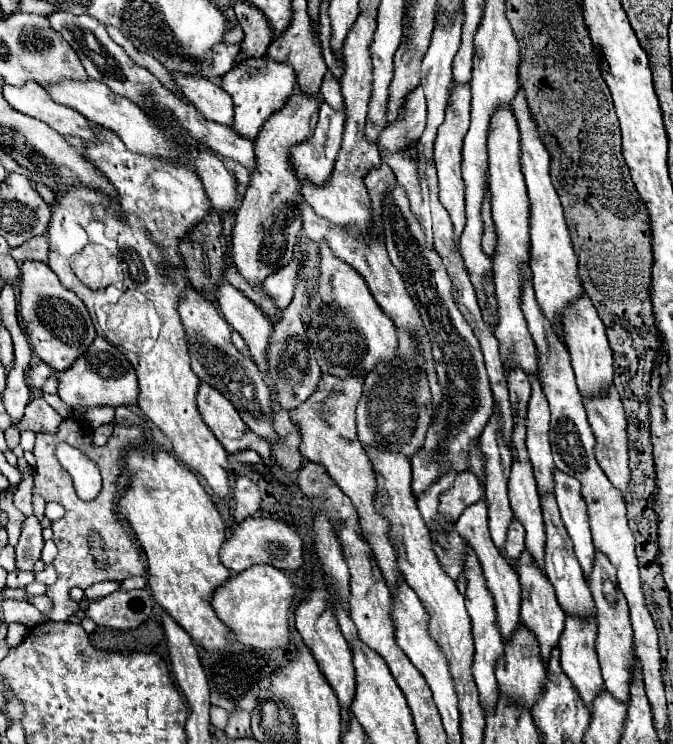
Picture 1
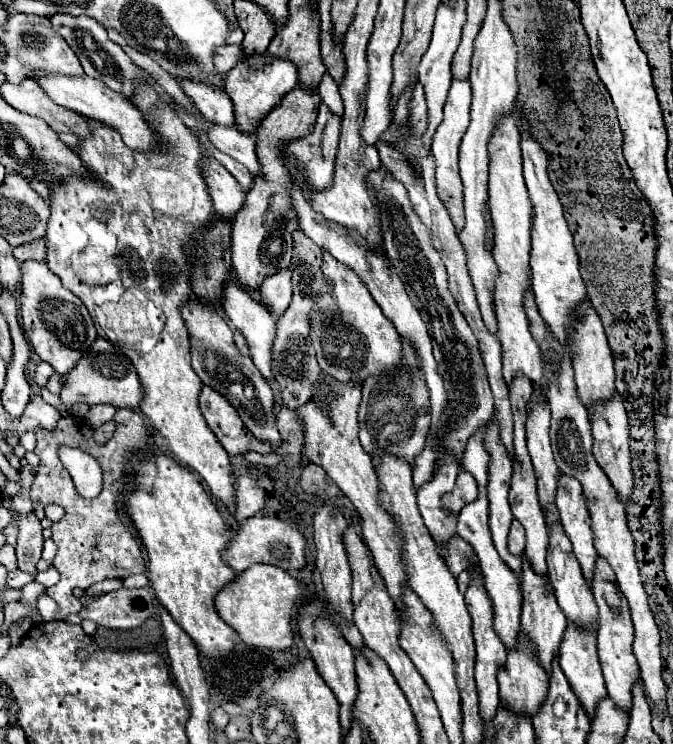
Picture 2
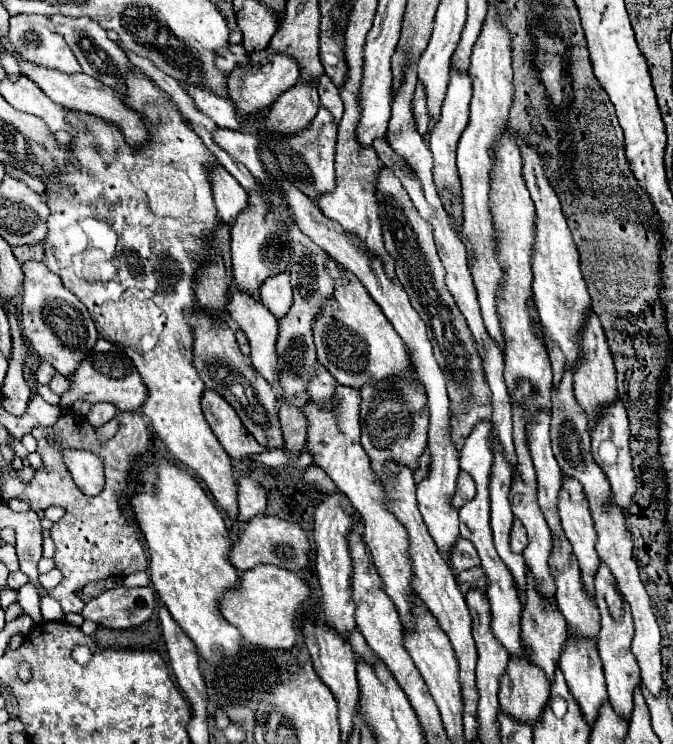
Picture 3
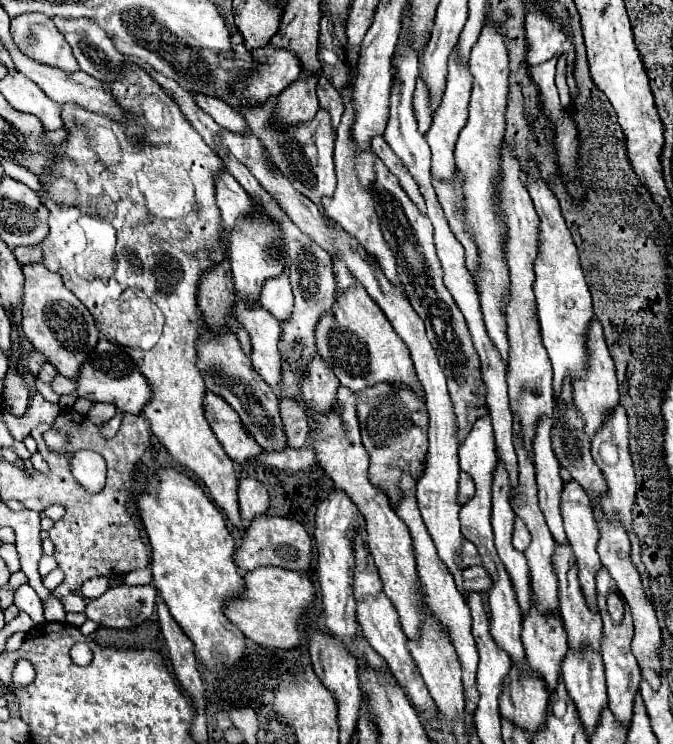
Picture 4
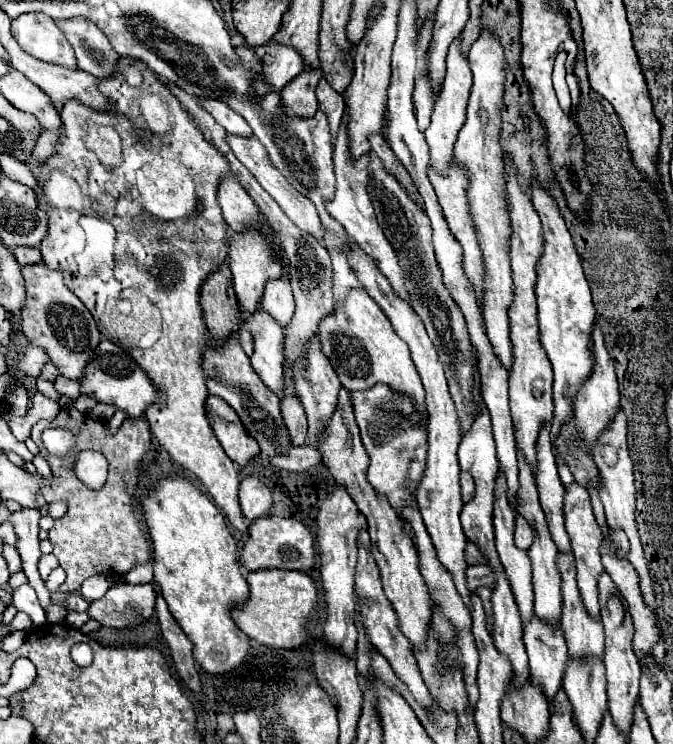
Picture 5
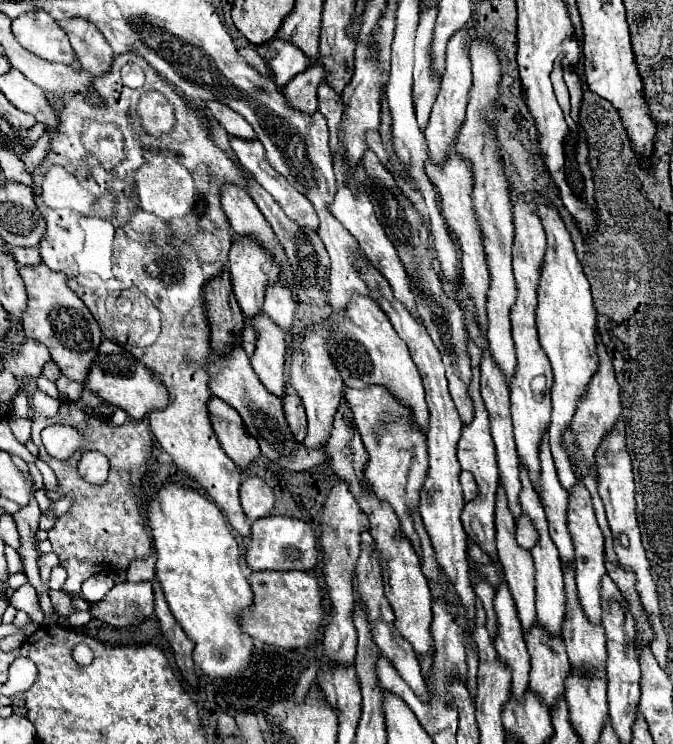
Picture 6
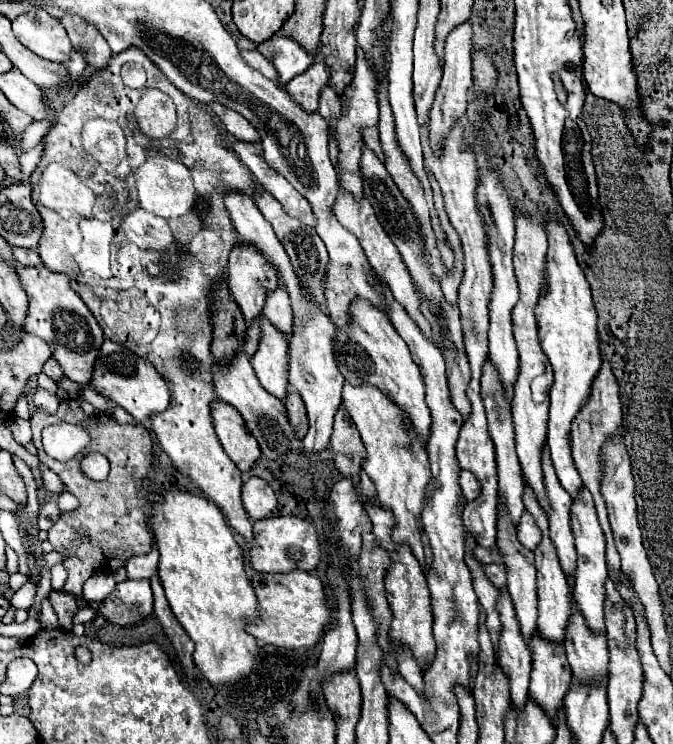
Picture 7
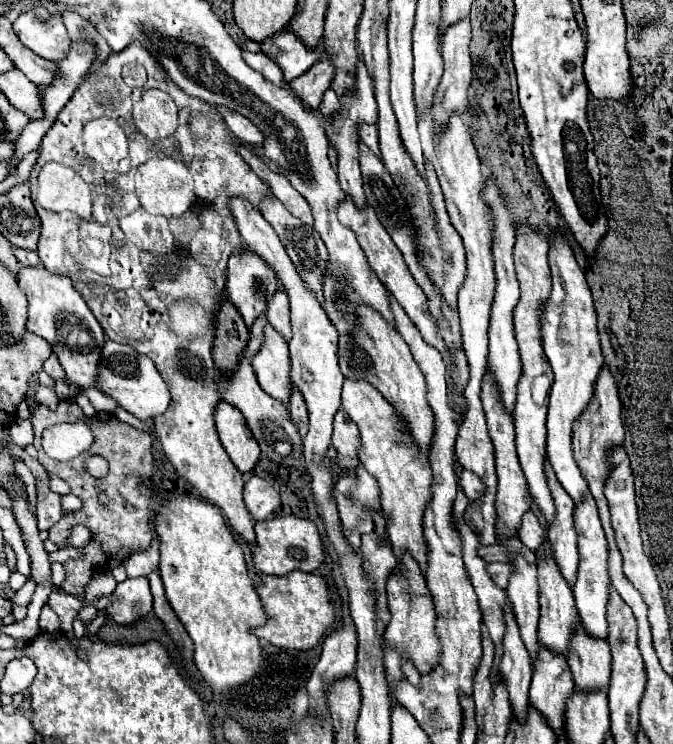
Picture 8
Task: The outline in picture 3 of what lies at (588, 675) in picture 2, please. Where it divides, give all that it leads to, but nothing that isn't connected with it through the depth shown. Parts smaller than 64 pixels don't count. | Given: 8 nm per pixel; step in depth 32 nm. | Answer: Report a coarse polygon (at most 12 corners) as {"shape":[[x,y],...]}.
{"shape":[[566,644],[560,670],[592,728],[608,700],[598,650]]}

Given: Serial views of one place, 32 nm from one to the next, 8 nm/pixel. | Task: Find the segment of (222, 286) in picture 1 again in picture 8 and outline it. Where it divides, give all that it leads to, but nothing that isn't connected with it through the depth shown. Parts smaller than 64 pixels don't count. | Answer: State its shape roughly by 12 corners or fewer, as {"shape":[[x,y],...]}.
{"shape":[[270,324],[252,358],[260,388],[288,404],[288,344]]}

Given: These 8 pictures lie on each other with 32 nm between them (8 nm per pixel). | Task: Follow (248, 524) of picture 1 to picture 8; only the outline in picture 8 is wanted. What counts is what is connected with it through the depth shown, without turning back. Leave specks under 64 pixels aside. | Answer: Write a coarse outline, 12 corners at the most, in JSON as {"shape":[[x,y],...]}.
{"shape":[[256,522],[254,566],[262,574],[314,572],[324,562],[314,522]]}

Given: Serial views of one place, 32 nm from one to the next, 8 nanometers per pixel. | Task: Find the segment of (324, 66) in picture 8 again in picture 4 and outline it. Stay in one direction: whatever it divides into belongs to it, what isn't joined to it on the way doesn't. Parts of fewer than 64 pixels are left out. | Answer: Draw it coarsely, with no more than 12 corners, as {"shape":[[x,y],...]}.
{"shape":[[302,74],[278,96],[280,120],[316,116],[320,74]]}

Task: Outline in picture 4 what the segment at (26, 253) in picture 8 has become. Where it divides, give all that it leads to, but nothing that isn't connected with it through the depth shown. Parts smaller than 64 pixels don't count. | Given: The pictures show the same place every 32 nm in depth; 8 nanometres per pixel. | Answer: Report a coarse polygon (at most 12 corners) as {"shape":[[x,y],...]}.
{"shape":[[16,246],[14,256],[22,266],[42,262],[40,246]]}

